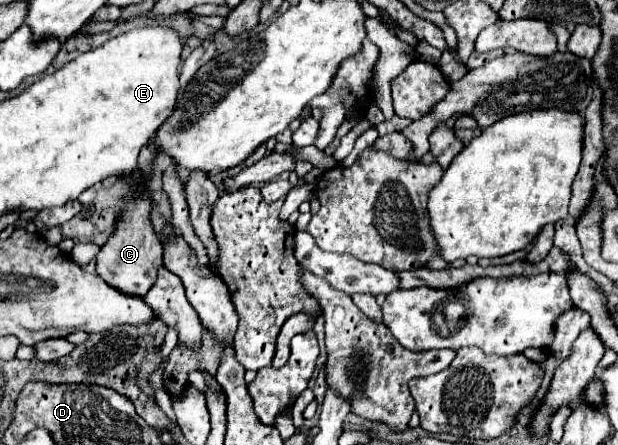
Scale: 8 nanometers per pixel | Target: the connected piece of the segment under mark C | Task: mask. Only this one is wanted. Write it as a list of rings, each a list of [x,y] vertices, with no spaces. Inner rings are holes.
[[[147,196],[133,200],[127,204],[125,214],[119,218],[115,232],[109,236],[107,244],[97,254],[97,274],[115,290],[131,296],[145,296],[155,282],[157,270],[163,266],[163,246],[159,236],[153,232],[151,226],[151,202]]]

